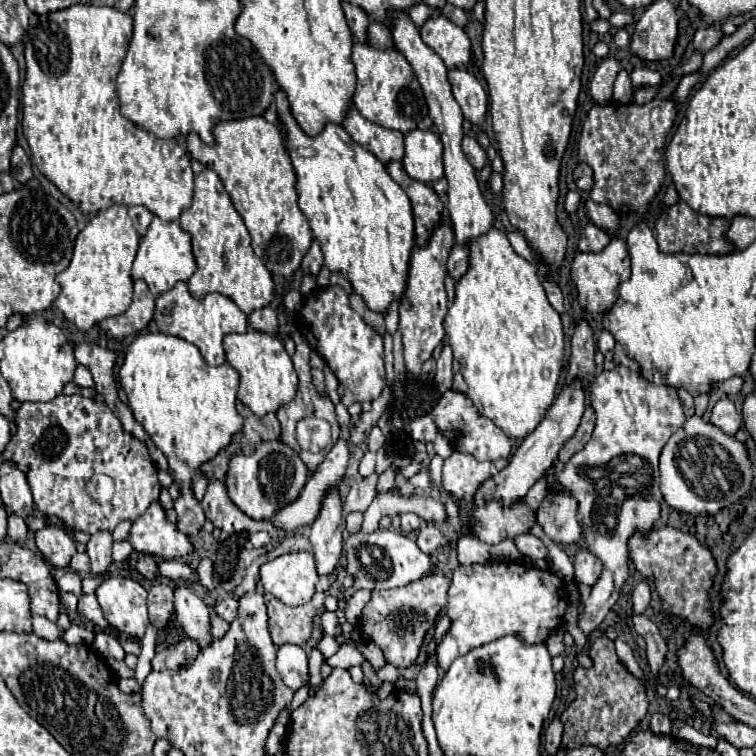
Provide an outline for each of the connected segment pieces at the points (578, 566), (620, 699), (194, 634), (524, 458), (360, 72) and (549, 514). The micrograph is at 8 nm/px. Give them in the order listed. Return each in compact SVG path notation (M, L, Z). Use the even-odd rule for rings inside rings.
M582 549L574 559L574 569L576 569L576 581L592 587L602 573L602 561L588 549Z
M606 635L596 639L590 649L590 657L594 661L590 669L582 669L582 667L576 669L574 673L576 699L562 713L562 723L564 723L562 745L568 749L580 745L596 745L600 749L606 749L610 745L620 745L632 733L632 729L646 717L646 709L648 709L644 683L636 679L618 659L612 639L608 639Z
M176 587L174 591L176 599L176 621L186 633L188 639L192 639L200 649L208 647L214 637L212 637L212 627L210 627L210 609L208 605L194 595L188 587Z
M576 379L570 385L564 385L560 395L556 397L554 405L548 409L546 417L540 421L540 425L522 441L522 445L516 449L516 453L512 455L510 463L498 471L490 481L486 481L480 491L474 497L474 505L482 505L486 501L498 499L502 505L514 505L516 501L520 501L528 489L544 475L544 471L552 465L552 461L558 457L558 451L562 449L562 445L574 435L574 431L578 429L580 417L584 413L584 387L582 381Z
M354 43L352 63L356 67L356 93L354 107L372 123L378 123L386 129L396 129L408 133L418 127L418 123L428 115L428 107L422 95L418 81L414 79L412 67L396 49L376 51L368 43Z
M548 493L538 507L538 523L544 533L560 545L580 543L582 529L576 521L576 509L578 503L568 493Z

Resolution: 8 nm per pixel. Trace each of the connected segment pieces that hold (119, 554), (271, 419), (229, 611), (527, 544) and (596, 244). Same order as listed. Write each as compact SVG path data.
M122 541L122 543L114 543L114 549L112 549L112 559L116 561L116 563L124 563L128 557L130 557L130 553L132 553L134 549L132 549L132 545L128 543L128 541Z
M248 407L238 409L238 413L244 417L244 435L254 443L260 445L266 439L280 439L280 423L274 413L268 413L266 417L256 417Z
M230 597L230 599L218 601L212 611L214 611L216 615L224 617L226 621L234 621L234 619L236 619L236 613L238 613L238 597Z
M532 533L514 537L514 543L516 543L518 551L524 557L530 557L530 559L546 559L546 555L548 555L548 549L544 547L544 543L536 535L532 535Z
M588 223L588 225L582 229L578 247L580 247L580 251L592 251L592 253L598 253L598 251L602 251L608 243L610 243L610 235L608 235L606 231L598 229L596 225Z

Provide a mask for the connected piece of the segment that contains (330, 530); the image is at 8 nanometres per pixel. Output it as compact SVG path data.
M334 485L322 501L322 509L316 517L316 521L310 525L310 543L314 547L314 559L316 559L316 569L318 575L330 575L340 559L342 551L342 499L338 493L338 485Z

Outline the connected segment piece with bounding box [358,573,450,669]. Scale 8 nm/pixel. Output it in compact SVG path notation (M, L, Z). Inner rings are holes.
M434 573L398 589L372 591L372 597L364 605L358 621L360 635L366 641L376 643L382 649L386 661L392 663L394 667L400 669L410 667L418 657L418 651L422 647L428 629L436 623L438 613L446 607L448 587L450 587L450 579L442 573Z

